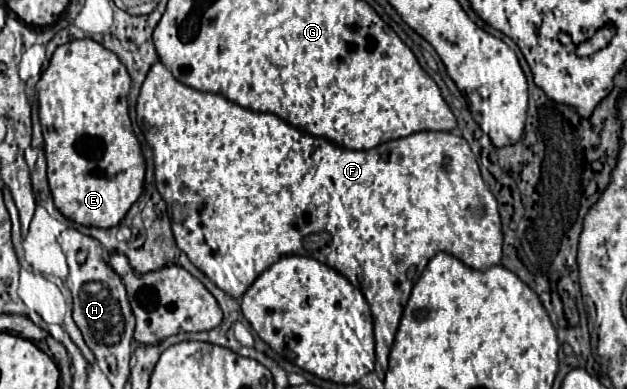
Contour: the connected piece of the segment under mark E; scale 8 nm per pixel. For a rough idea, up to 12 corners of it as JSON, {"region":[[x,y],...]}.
{"region":[[90,38],[36,84],[48,184],[76,224],[142,194],[130,76]]}

